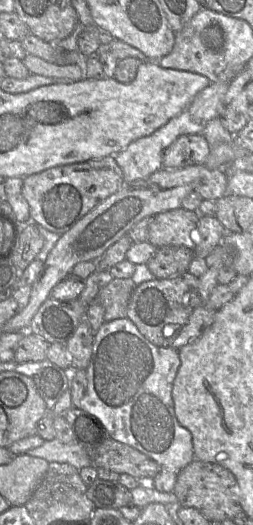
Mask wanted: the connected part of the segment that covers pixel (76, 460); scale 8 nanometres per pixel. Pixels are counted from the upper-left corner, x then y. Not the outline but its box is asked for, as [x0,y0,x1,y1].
[27,439,91,470]

